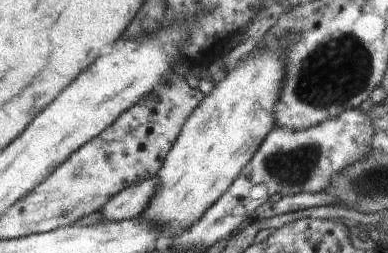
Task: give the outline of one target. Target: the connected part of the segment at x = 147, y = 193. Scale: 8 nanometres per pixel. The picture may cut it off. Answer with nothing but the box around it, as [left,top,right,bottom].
[99,177,158,222]

